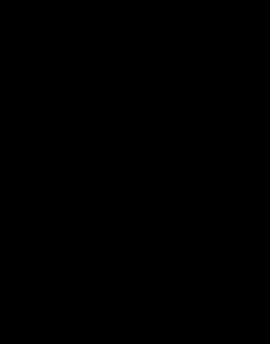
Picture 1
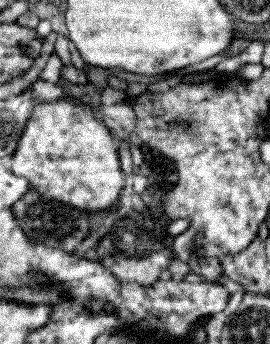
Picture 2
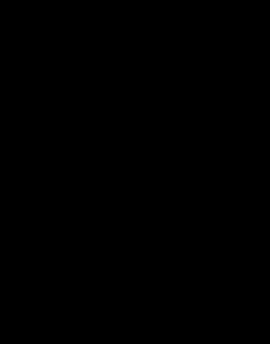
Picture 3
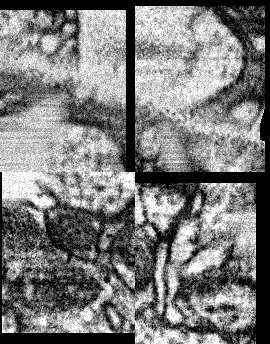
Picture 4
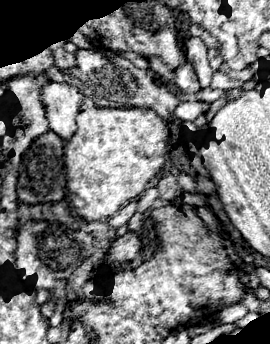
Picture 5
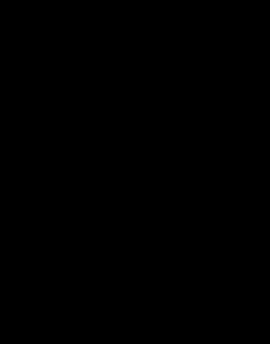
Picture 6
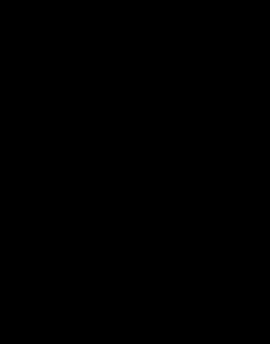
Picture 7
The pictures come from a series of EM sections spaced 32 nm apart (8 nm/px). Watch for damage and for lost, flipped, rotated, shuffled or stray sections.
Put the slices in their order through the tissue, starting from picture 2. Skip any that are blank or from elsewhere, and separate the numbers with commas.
2, 5, 4

